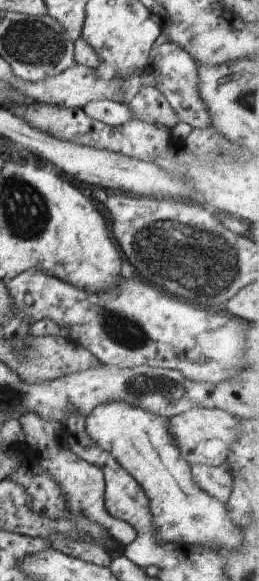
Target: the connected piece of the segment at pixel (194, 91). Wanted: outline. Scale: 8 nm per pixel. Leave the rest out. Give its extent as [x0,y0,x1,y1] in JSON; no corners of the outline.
[145,42,212,129]

